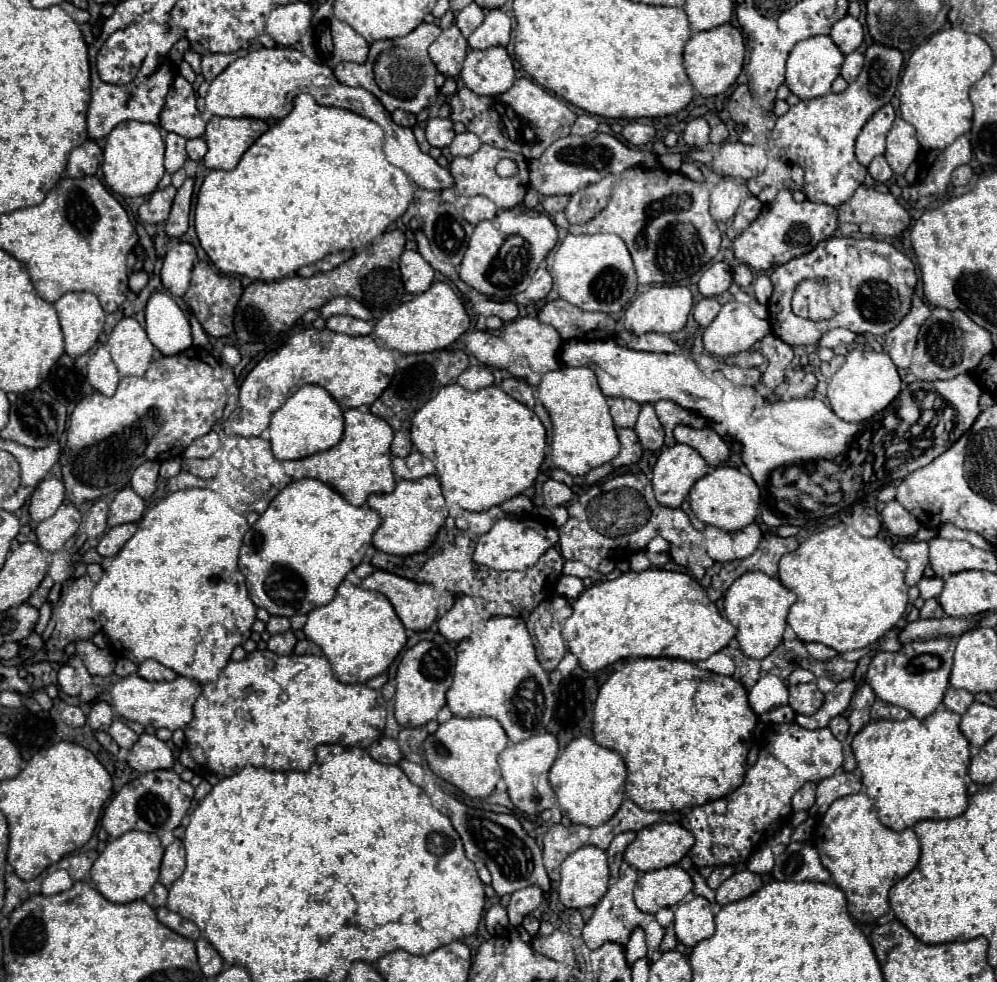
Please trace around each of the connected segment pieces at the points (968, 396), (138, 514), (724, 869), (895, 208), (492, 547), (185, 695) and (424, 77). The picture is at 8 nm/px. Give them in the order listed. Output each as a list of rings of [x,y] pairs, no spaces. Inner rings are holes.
[[[959,375],[949,381],[917,381],[917,389],[931,389],[939,397],[947,399],[957,411],[957,419],[963,419],[963,431],[967,431],[973,425],[975,415],[981,413],[981,387],[971,375]]]
[[[121,489],[111,503],[109,527],[123,523],[137,523],[145,513],[145,501],[133,489]]]
[[[719,865],[719,867],[715,867],[715,871],[713,871],[711,877],[707,879],[709,887],[711,887],[711,889],[717,889],[717,887],[719,887],[725,879],[729,879],[735,871],[737,871],[737,869],[735,869],[735,867],[729,867],[729,865]]]
[[[859,185],[853,197],[839,207],[839,221],[857,225],[867,221],[873,223],[877,235],[895,237],[909,227],[911,215],[891,193],[881,193],[871,185]]]
[[[507,515],[503,519],[499,519],[485,535],[479,537],[479,543],[475,547],[473,553],[473,561],[479,565],[487,565],[491,569],[497,571],[509,571],[509,569],[527,569],[531,565],[537,563],[537,559],[553,545],[557,545],[559,535],[557,535],[557,527],[553,525],[553,521],[545,519],[543,521],[535,521],[535,519],[527,519],[527,525],[521,523],[521,519],[517,515]]]
[[[129,675],[113,685],[113,709],[119,717],[139,721],[155,729],[167,727],[171,731],[177,731],[193,719],[193,703],[199,695],[201,685],[189,677],[177,677],[173,681],[147,681],[139,675]]]
[[[421,23],[417,29],[413,29],[411,33],[403,35],[403,37],[397,37],[397,39],[379,39],[379,41],[373,41],[371,43],[371,51],[369,51],[369,57],[363,65],[357,65],[357,63],[339,63],[335,67],[335,77],[349,85],[349,87],[363,87],[367,89],[369,93],[373,93],[381,105],[393,113],[395,109],[403,109],[407,113],[419,113],[421,109],[425,107],[431,107],[439,95],[439,89],[435,85],[435,73],[437,73],[437,67],[435,63],[431,61],[427,49],[429,45],[439,37],[441,33],[441,27],[435,25],[435,23]]]

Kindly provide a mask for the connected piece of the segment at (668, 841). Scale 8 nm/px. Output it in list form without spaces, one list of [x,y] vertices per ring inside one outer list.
[[[657,823],[657,825],[645,827],[639,831],[637,839],[633,843],[629,843],[629,847],[625,851],[625,861],[643,873],[651,871],[651,869],[669,867],[669,865],[679,863],[681,857],[685,857],[687,851],[693,847],[693,843],[695,843],[695,837],[679,823]]]

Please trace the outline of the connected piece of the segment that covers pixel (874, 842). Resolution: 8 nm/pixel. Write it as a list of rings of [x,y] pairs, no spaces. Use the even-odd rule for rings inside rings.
[[[865,793],[837,799],[823,817],[823,841],[819,853],[833,881],[845,891],[849,913],[855,921],[875,921],[889,911],[889,889],[917,863],[921,845],[913,829],[893,831],[877,819],[877,809]]]

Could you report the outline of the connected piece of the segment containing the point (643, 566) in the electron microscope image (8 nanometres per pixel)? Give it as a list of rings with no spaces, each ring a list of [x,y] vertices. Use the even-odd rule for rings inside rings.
[[[643,552],[635,553],[630,559],[630,568],[633,571],[641,572],[648,569],[650,566],[651,563]]]

